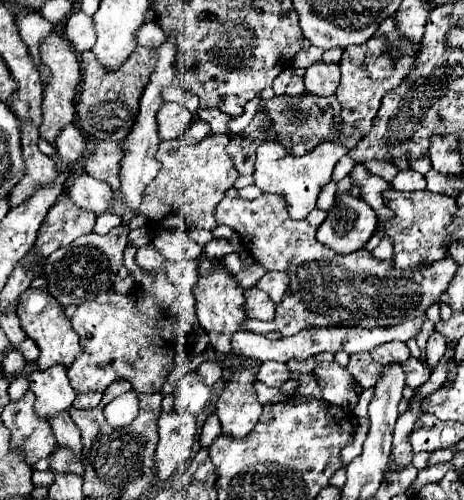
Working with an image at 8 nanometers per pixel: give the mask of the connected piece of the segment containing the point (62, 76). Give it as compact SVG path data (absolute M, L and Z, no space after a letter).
M56 30L42 42L42 46L40 46L40 58L52 70L52 78L50 78L48 86L44 88L44 100L42 100L44 120L42 120L42 126L40 126L40 136L56 148L54 138L58 136L58 132L62 128L66 128L66 124L72 124L74 118L76 118L74 96L76 96L76 90L78 90L82 74L80 74L80 64L78 64L76 52L72 50L70 42L60 32L56 32Z

